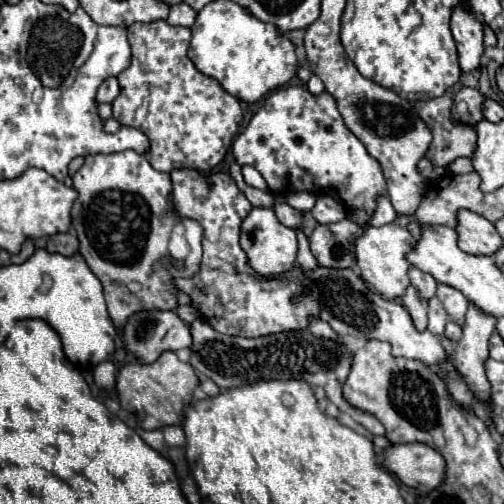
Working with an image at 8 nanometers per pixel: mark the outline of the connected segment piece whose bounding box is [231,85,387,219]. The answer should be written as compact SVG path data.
M299 85L271 91L249 125L235 137L231 153L239 165L255 167L267 181L269 191L277 195L297 191L327 195L343 203L347 213L365 211L369 219L377 207L377 197L387 195L381 165L369 157L365 145L345 127L327 91L311 95Z

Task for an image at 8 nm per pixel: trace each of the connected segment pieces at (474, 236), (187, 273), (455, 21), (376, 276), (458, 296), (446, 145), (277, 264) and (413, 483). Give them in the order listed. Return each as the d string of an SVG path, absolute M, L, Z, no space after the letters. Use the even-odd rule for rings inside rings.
M461 209L457 219L459 219L457 235L461 251L471 255L493 255L503 245L503 239L499 237L495 225L489 223L485 217Z
M135 151L89 155L85 157L85 165L73 175L73 189L77 191L77 199L71 227L79 239L79 253L103 283L113 325L123 331L125 321L141 309L175 311L179 303L173 279L191 277L199 269L203 227L193 219L185 219L185 239L191 255L181 263L167 259L163 217L173 213L169 173L155 171L145 155L137 155Z
M467 3L459 5L451 17L451 31L457 43L459 67L463 73L475 71L483 55L483 23L475 19Z
M389 223L383 227L373 227L369 225L363 233L363 237L359 237L355 241L355 255L357 255L357 267L361 269L361 277L367 285L371 285L381 297L385 299L397 299L403 297L405 289L409 287L409 277L407 277L407 269L409 269L409 261L407 261L407 253L415 247L415 237L401 225Z
M437 285L437 299L445 307L445 311L449 313L449 319L463 327L467 305L469 305L469 301L465 299L465 295L461 291L449 287L449 285Z
M445 93L431 101L417 101L415 109L419 117L427 123L433 133L431 147L425 157L437 167L451 165L457 157L473 157L477 149L477 133L469 125L451 121L453 99L451 93Z
M255 207L247 219L241 225L241 249L247 255L247 263L249 267L255 271L255 275L259 277L273 277L273 275L281 275L287 273L297 259L297 235L293 229L287 229L285 225L279 223L279 219L275 217L273 209L259 209Z
M425 443L393 445L385 451L383 465L405 485L427 495L445 479L445 459Z

